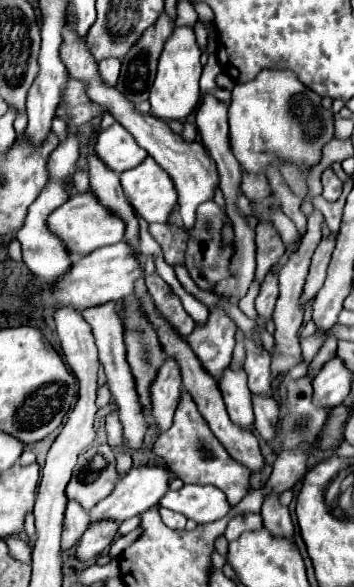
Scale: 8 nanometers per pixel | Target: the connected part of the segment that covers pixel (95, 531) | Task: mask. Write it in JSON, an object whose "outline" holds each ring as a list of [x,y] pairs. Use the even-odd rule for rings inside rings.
{"outline":[[[96,521],[92,523],[86,533],[82,535],[82,541],[78,543],[76,547],[76,555],[78,559],[92,559],[96,555],[100,555],[112,541],[114,541],[114,535],[118,533],[118,527],[120,523],[118,521]]]}

